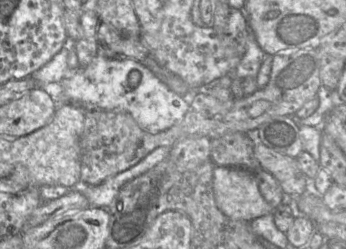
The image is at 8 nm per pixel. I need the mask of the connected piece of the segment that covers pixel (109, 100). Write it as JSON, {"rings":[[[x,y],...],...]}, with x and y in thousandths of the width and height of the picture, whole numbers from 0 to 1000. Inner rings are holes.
{"rings":[[[188,181],[127,265],[87,301],[107,349],[173,333],[191,410],[231,422],[246,442],[364,446],[408,518],[436,538],[488,518],[523,486],[546,438],[546,390],[523,390],[491,361],[434,273],[393,237],[280,221],[249,269],[205,281],[194,257],[197,213],[199,189]],[[384,281],[408,297],[405,325],[387,353],[370,333],[370,301]]]}

